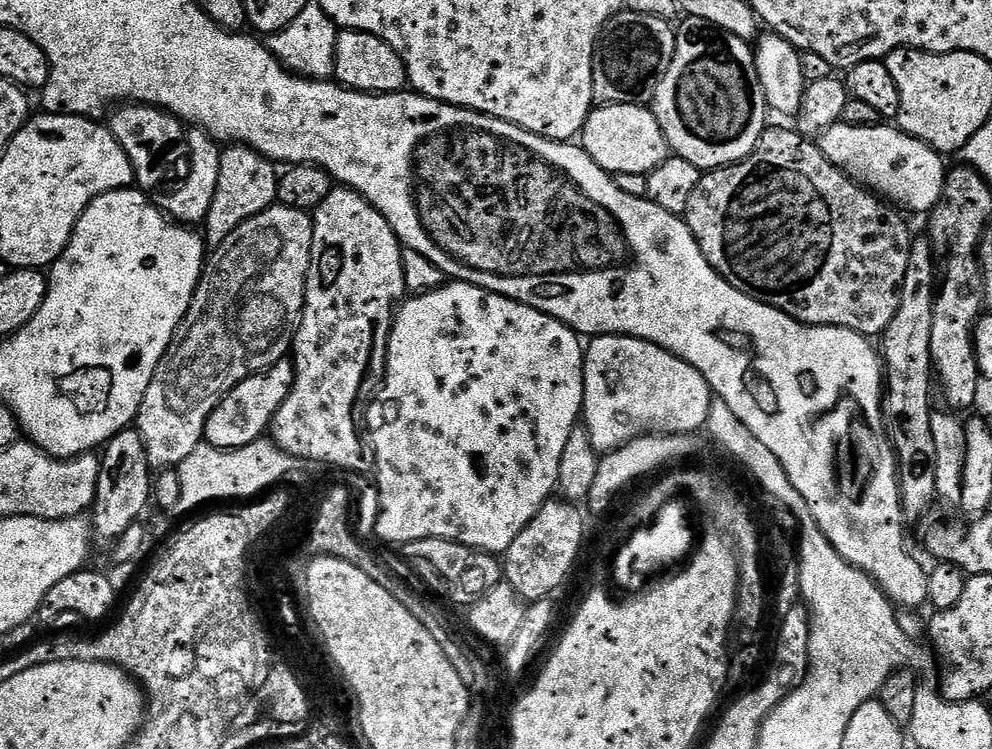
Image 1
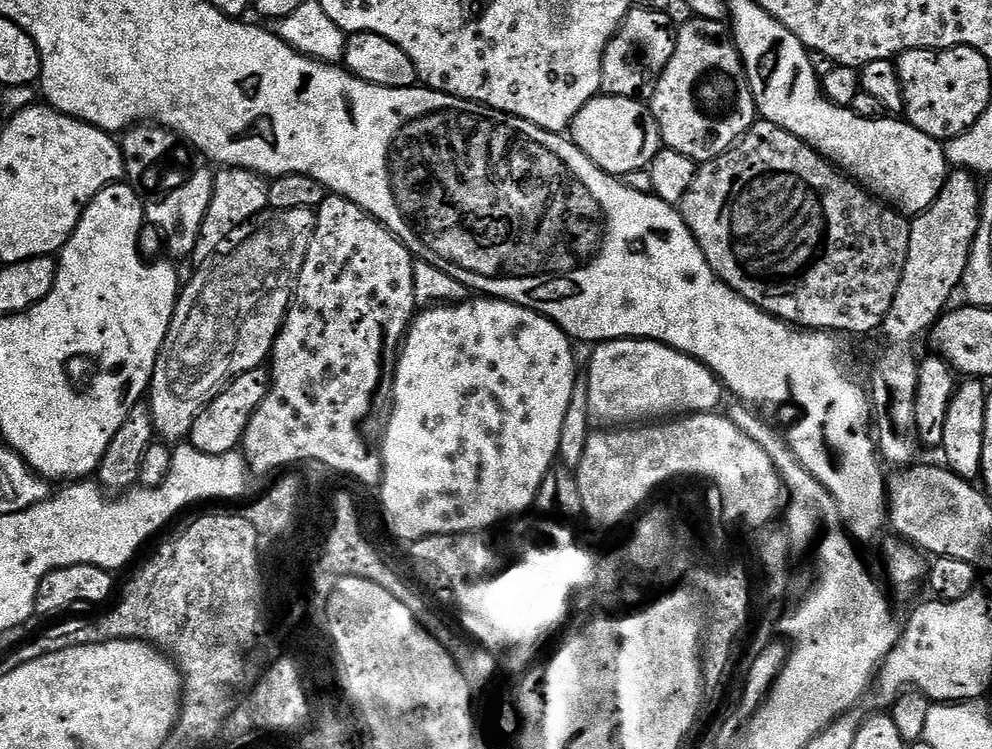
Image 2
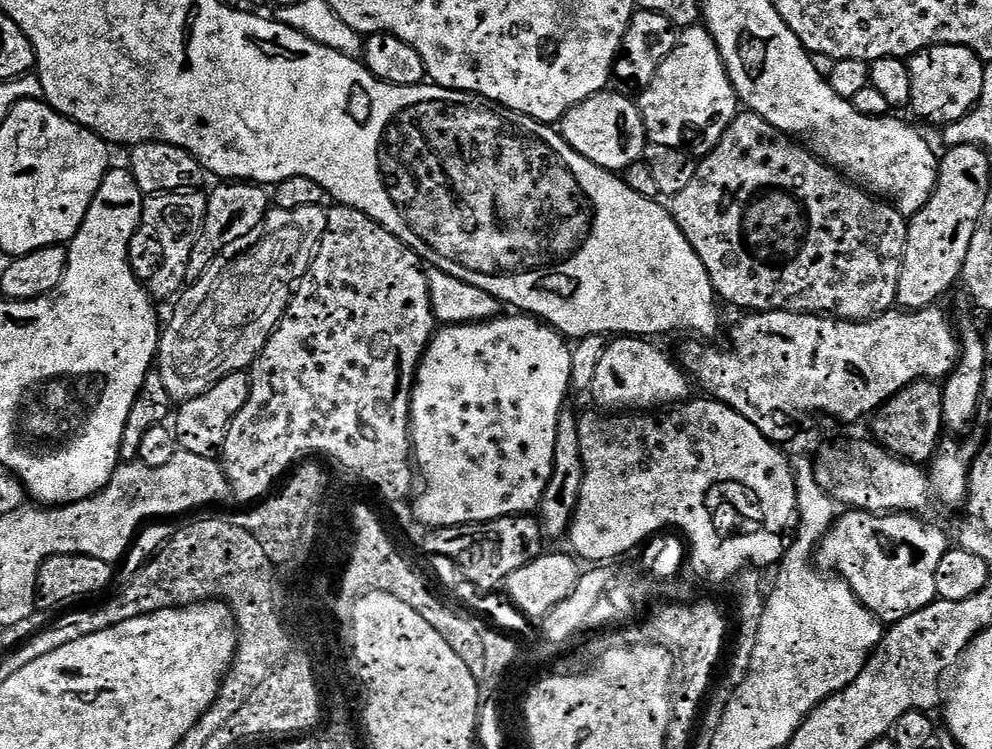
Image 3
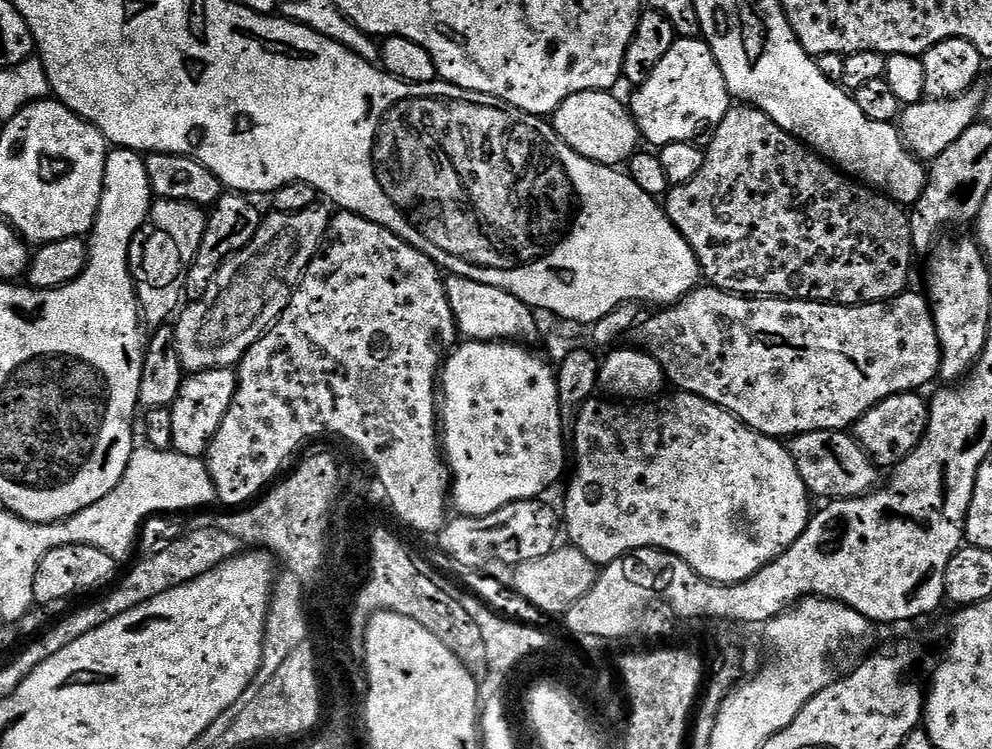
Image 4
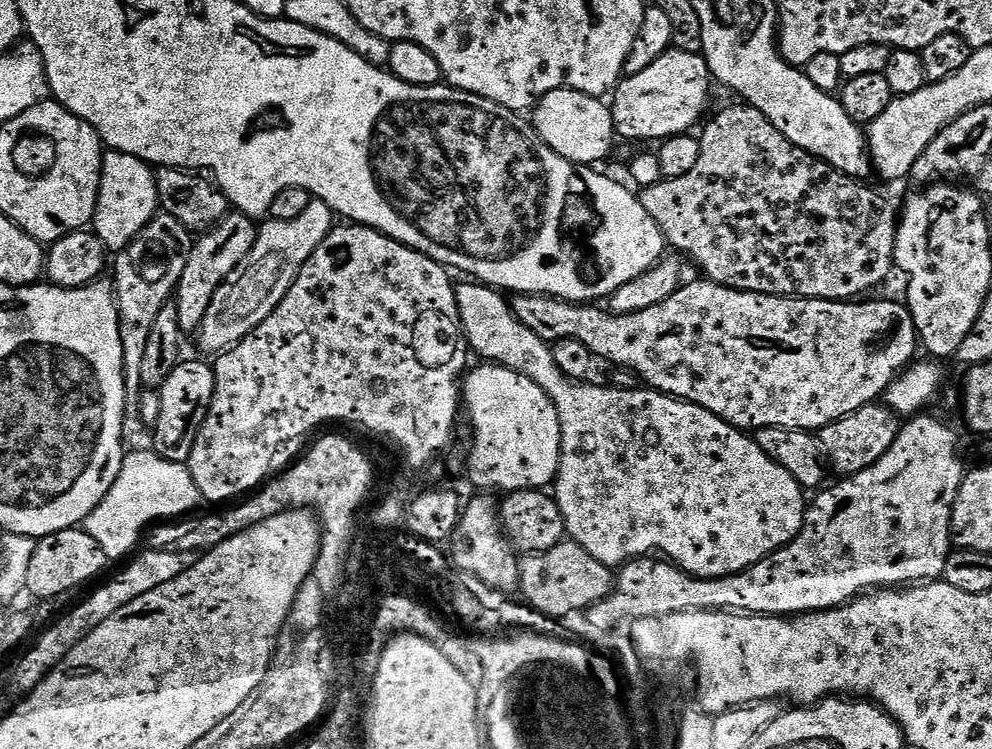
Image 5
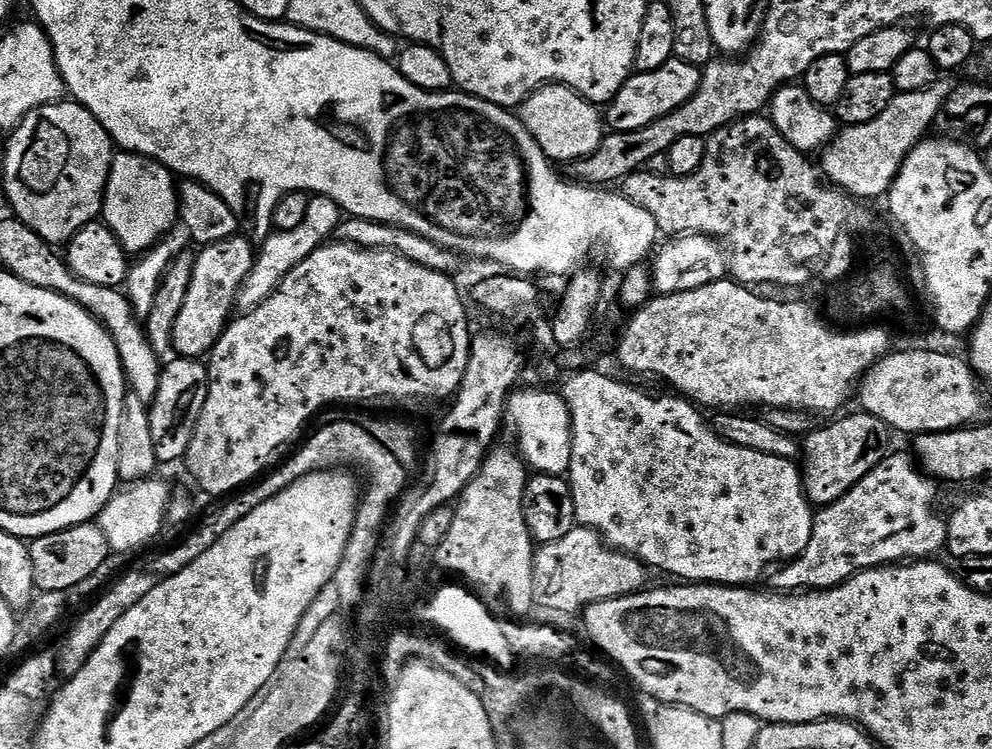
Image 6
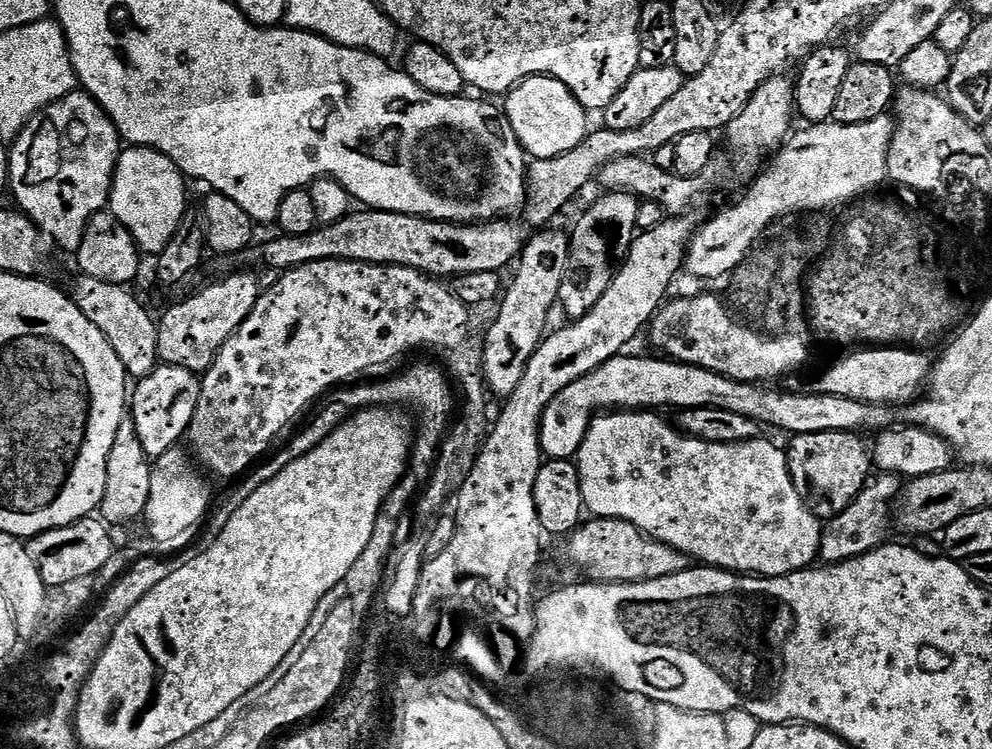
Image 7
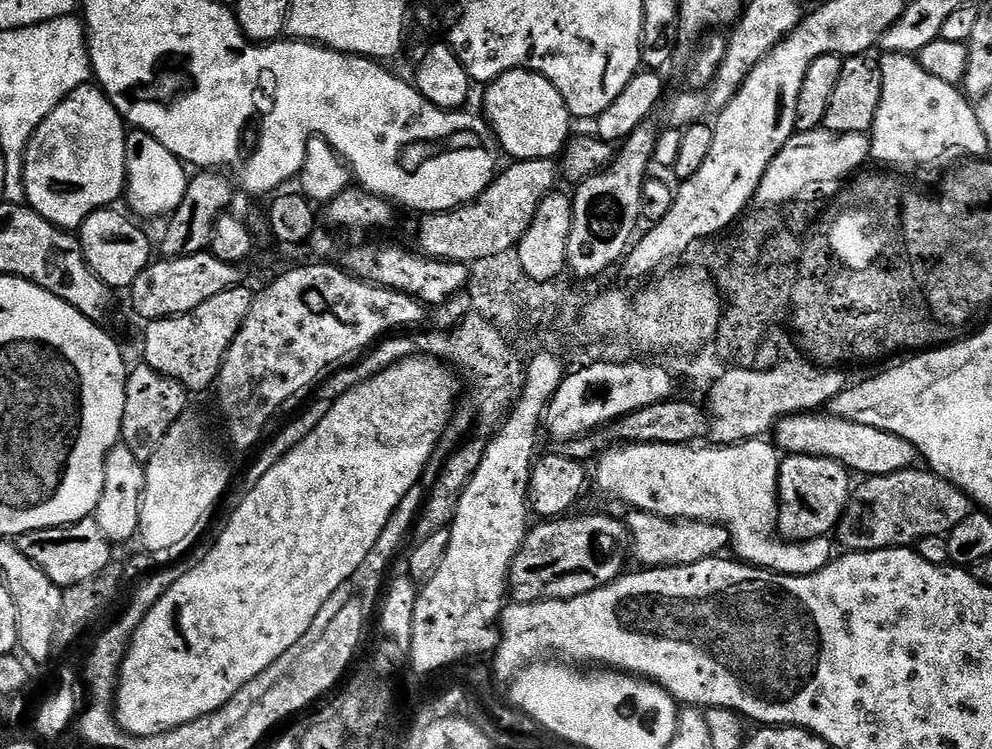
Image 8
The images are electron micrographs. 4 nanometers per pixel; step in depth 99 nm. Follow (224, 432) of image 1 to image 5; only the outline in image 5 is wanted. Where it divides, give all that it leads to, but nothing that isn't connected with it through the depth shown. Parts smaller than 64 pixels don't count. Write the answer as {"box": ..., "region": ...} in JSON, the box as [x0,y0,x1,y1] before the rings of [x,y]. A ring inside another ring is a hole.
{"box":[154,358,215,461],"region":[[[188,358],[181,359],[176,369],[170,374],[170,378],[166,378],[166,382],[160,385],[158,391],[162,400],[162,414],[154,427],[154,433],[160,439],[161,446],[159,445],[159,447],[162,449],[163,455],[167,456],[169,460],[187,461],[188,455],[194,450],[194,442],[206,422],[206,414],[212,405],[215,390],[215,367],[211,363],[203,364],[200,360],[188,360]]]}

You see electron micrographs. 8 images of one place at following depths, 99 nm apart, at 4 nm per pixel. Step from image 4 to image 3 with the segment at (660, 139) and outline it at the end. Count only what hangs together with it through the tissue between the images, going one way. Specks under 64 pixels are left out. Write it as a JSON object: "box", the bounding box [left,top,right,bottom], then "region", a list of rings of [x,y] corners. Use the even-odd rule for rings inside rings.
{"box":[638,27,738,158],"region":[[[707,27],[686,28],[679,33],[676,48],[658,66],[654,82],[639,93],[638,107],[653,144],[683,148],[697,158],[718,146],[738,115],[738,97]]]}

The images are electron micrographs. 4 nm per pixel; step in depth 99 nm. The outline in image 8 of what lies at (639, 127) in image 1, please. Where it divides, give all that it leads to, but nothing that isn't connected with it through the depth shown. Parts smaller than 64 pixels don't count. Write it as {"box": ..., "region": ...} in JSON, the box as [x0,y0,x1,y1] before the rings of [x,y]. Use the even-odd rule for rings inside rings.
{"box":[483,68,574,161],"region":[[[515,68],[506,74],[502,74],[491,84],[483,89],[484,109],[483,115],[492,128],[492,134],[496,137],[497,145],[504,148],[512,155],[513,161],[518,160],[551,160],[563,153],[565,144],[573,135],[574,117],[569,114],[566,102],[562,94],[544,76],[536,72],[527,72],[525,68]]]}

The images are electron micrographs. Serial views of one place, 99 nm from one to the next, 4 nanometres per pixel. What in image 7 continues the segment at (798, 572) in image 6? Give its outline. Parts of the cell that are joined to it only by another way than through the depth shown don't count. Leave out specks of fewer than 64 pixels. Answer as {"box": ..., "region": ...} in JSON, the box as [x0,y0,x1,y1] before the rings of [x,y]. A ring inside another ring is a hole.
{"box":[819,474,902,565],"region":[[[880,474],[877,477],[877,480],[876,477],[869,479],[863,491],[854,498],[854,502],[850,502],[850,506],[846,506],[842,514],[832,517],[823,525],[819,559],[825,565],[840,564],[843,560],[860,556],[883,543],[893,504],[902,491],[902,480],[901,477],[891,474]]]}

